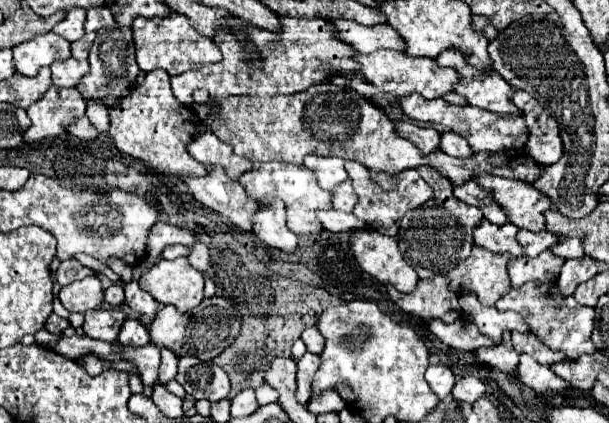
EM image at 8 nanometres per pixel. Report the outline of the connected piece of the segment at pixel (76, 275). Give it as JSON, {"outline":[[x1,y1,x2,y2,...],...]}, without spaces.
{"outline":[[69,259,69,261,63,261,61,267,57,269,55,273,55,279,61,283,61,285,69,285,73,281,79,281,83,277,89,277,89,275,99,275,99,271,93,271,85,265,81,265,79,261,75,259]]}

